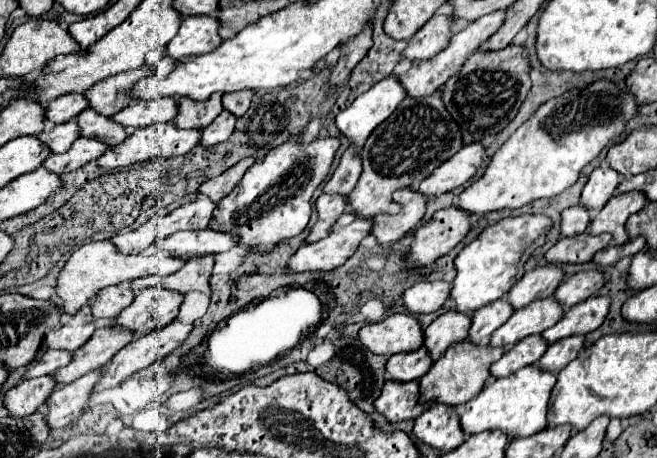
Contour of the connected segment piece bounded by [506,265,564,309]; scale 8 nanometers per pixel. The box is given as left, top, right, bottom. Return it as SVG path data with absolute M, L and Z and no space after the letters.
M558 265L534 267L524 275L524 279L520 279L520 283L516 283L516 287L512 287L506 299L514 309L520 309L530 301L552 295L562 279L564 279L564 271Z

